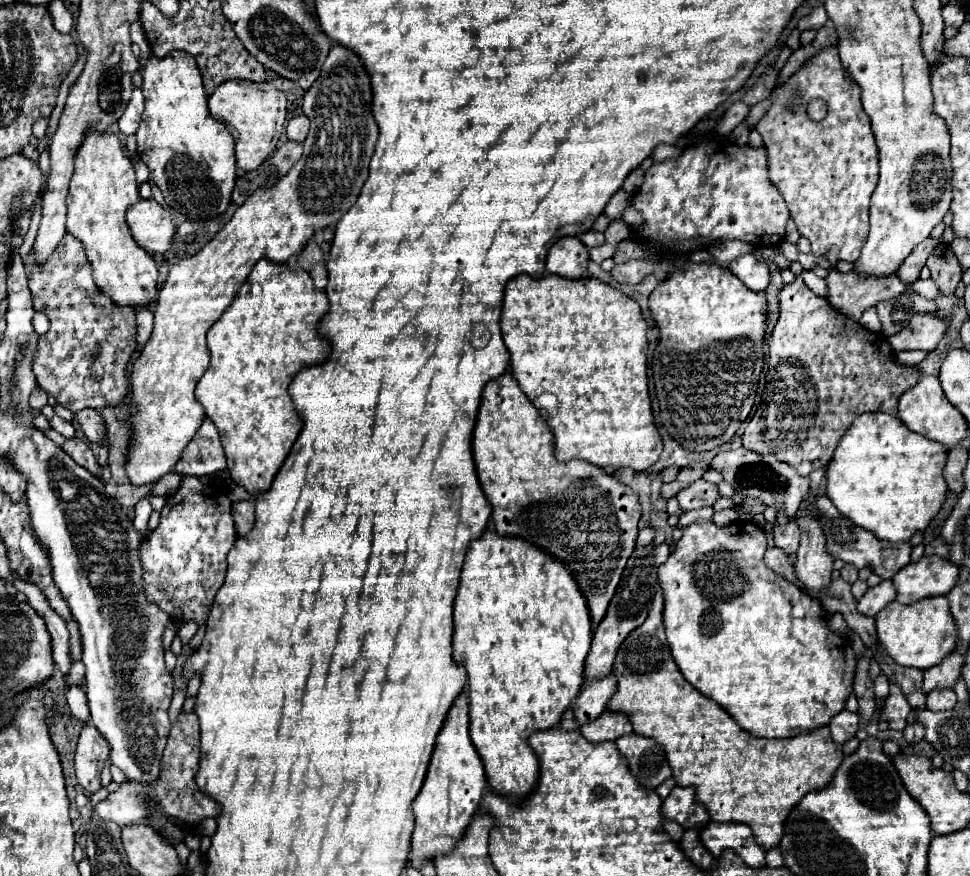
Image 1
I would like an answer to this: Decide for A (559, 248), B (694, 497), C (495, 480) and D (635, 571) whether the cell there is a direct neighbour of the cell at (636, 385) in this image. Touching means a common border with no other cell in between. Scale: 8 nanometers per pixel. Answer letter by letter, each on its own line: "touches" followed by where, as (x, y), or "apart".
A: touches (563, 276)
B: apart
C: touches (551, 429)
D: apart

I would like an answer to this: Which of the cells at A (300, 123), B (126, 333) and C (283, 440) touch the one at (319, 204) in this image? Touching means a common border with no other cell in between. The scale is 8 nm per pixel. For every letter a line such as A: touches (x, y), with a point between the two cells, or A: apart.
A: touches (308, 124)
B: touches (128, 375)
C: touches (217, 320)

